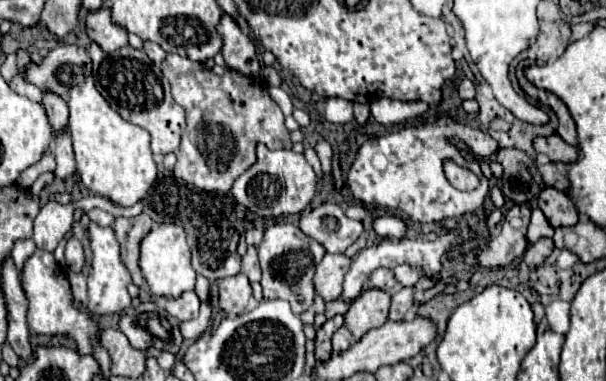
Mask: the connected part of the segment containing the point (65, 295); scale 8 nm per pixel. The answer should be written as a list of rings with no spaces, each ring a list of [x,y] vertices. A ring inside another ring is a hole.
[[[36,249],[34,255],[28,257],[28,263],[24,263],[24,267],[20,269],[20,281],[28,299],[28,327],[34,333],[42,335],[70,335],[76,341],[80,353],[92,353],[88,335],[98,335],[100,325],[92,321],[90,313],[84,313],[70,303],[70,285],[66,281],[66,273],[56,263],[54,255],[50,251]]]

